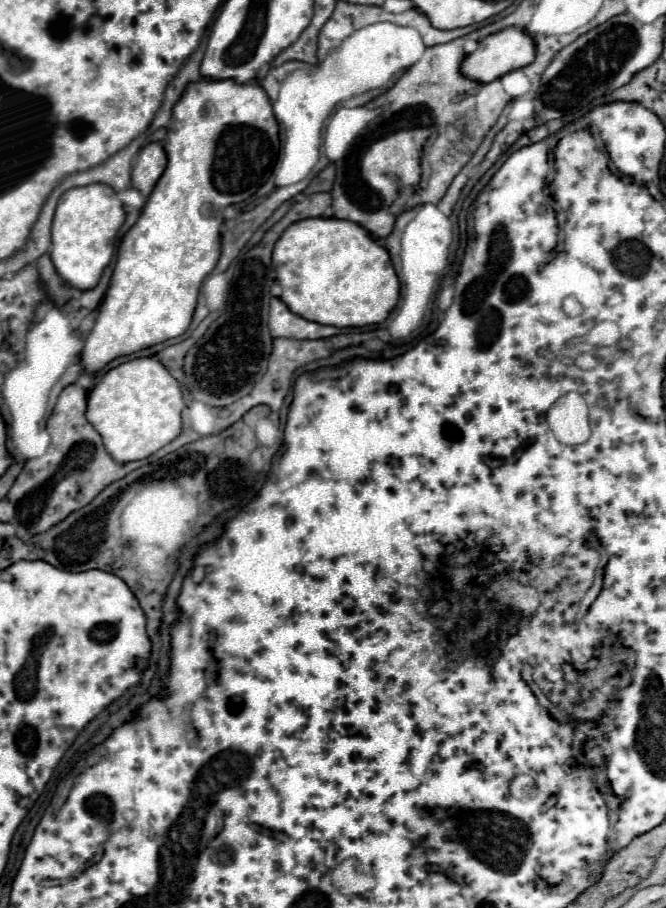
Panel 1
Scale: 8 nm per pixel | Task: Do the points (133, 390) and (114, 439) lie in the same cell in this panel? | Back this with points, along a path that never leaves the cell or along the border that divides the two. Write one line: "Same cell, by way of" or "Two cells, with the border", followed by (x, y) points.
Same cell, by way of (114, 414)

